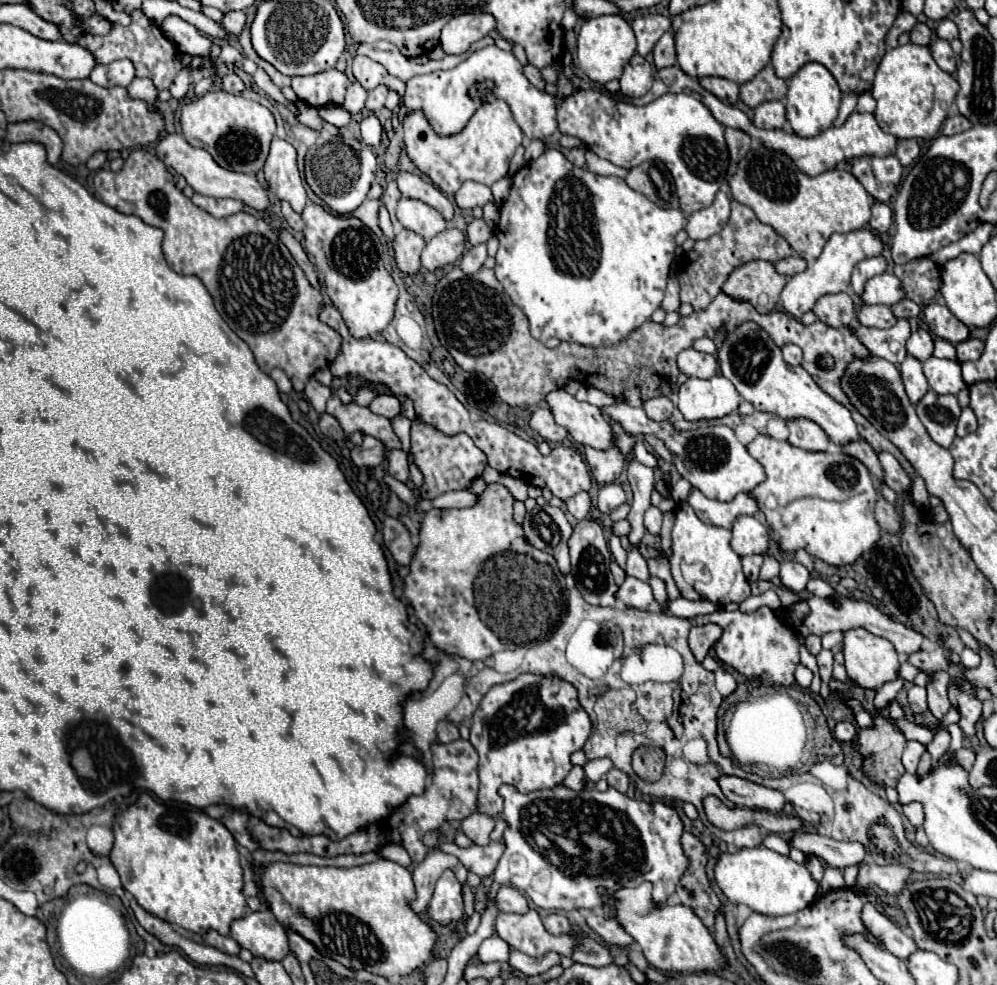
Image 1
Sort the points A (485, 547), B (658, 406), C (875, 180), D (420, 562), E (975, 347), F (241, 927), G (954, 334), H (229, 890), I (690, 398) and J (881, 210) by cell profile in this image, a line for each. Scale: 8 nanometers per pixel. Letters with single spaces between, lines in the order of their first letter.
A D
B
C
E
F
G
H
I
J

